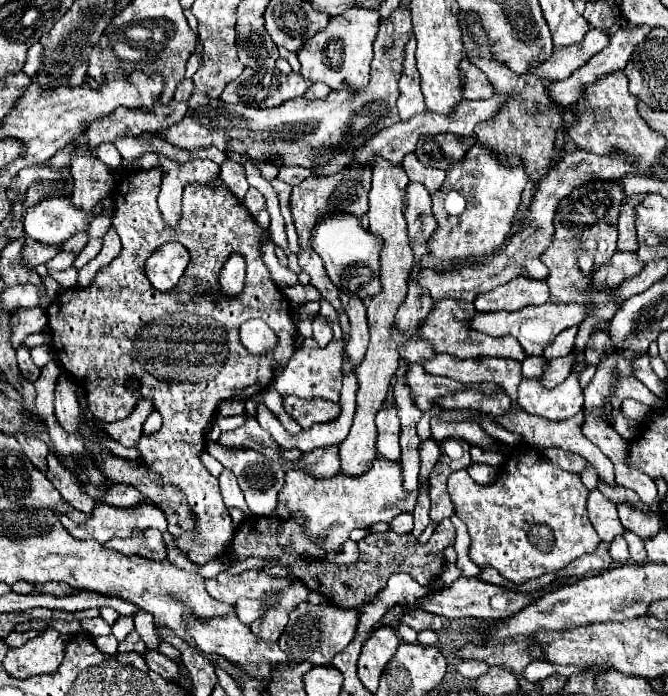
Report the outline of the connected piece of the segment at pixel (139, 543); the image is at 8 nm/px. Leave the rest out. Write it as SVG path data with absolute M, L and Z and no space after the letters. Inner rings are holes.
M148 529L144 535L134 535L130 539L110 539L106 547L124 555L142 555L146 559L166 561L166 543L162 533L156 529Z

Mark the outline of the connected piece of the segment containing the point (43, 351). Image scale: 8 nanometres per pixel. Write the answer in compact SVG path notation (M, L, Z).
M41 345L35 348L32 348L30 351L31 358L33 363L38 367L42 368L45 366L50 360L54 358L54 354L52 350L47 345Z

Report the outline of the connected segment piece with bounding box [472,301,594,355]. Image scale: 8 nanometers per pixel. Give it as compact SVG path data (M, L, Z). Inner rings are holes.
M544 303L538 307L524 307L522 311L496 311L496 313L476 313L476 317L472 319L472 329L500 337L500 335L512 335L520 341L520 345L526 349L528 355L542 355L542 351L554 341L554 337L572 327L572 325L580 325L586 315L594 309L592 303Z

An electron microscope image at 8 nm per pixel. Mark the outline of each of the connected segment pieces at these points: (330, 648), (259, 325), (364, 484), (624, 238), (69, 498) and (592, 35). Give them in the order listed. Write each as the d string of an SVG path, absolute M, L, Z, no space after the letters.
M300 603L300 607L292 611L278 645L294 663L310 661L312 665L330 665L334 655L344 651L344 647L348 647L354 631L356 631L356 609L338 609L334 605L316 607L310 603Z
M248 319L240 327L242 345L255 356L267 354L277 342L276 333L262 319Z
M378 455L376 463L364 475L358 477L338 473L332 479L326 479L326 477L314 477L302 469L288 471L278 501L288 503L290 517L302 511L310 539L320 537L324 539L322 549L338 551L354 527L370 527L380 521L392 521L400 513L412 513L418 493L428 489L430 489L428 483L420 483L418 489L406 493L402 485L400 461L390 461Z
M634 195L620 207L620 217L618 217L618 251L626 253L636 253L638 251L638 241L636 241L636 229L634 229L634 219L632 211L636 203L640 203L642 195Z
M54 453L48 455L48 473L46 473L46 477L60 491L64 501L70 503L74 509L84 511L84 513L90 513L94 509L96 499L84 493L82 483L66 467L62 467L62 463L58 461L58 457Z
M590 29L584 43L554 49L550 59L546 59L544 63L536 67L530 67L528 73L536 75L538 79L546 79L546 81L564 81L572 75L574 69L582 67L604 45L608 45L608 35L604 31Z

